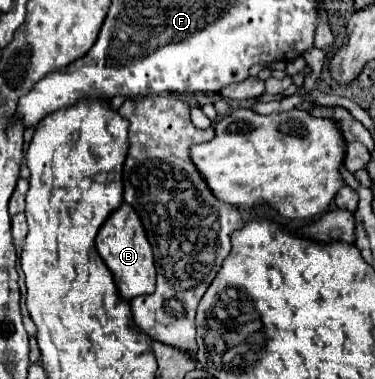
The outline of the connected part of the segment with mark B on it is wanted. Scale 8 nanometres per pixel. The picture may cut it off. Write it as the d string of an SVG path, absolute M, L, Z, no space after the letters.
M123 204L117 212L113 212L105 224L101 226L97 238L97 252L103 258L103 262L107 264L107 268L113 274L115 286L119 296L125 302L131 302L135 296L143 296L143 294L151 294L155 292L155 264L153 264L153 250L151 244L145 236L143 224L137 216L137 212L133 208L129 208L127 204Z

